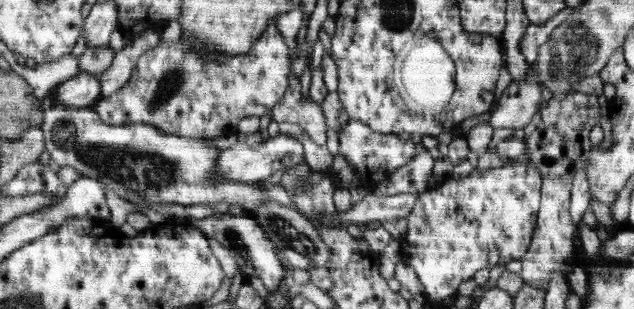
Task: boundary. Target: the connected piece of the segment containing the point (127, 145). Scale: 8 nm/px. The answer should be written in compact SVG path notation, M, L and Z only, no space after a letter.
M51 105L44 110L44 123L40 129L45 137L46 151L59 166L73 167L82 175L101 181L121 199L131 203L226 203L230 211L252 216L266 198L271 198L298 212L292 197L280 185L254 187L249 183L227 181L216 186L207 185L206 173L217 164L220 151L210 147L206 138L161 135L158 129L148 124L109 126L93 109L61 105Z

